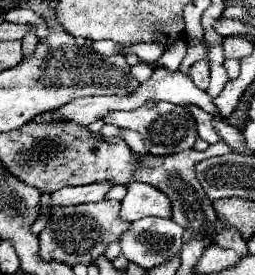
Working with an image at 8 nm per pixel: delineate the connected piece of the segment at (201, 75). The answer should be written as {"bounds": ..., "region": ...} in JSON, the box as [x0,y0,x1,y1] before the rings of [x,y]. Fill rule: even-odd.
{"bounds":[189,61,209,89],"region":[[[197,61],[191,69],[189,69],[189,77],[191,81],[199,87],[199,89],[207,89],[209,87],[209,61]]]}

